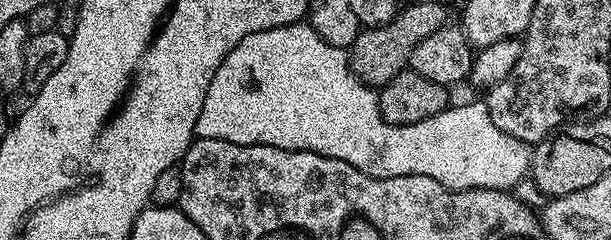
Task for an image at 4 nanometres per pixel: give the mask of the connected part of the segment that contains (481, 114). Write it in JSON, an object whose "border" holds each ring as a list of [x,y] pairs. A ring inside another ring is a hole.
{"border":[[[300,21],[290,23],[277,29],[265,29],[261,33],[249,33],[249,37],[241,40],[236,47],[228,53],[225,61],[213,73],[213,81],[209,81],[209,89],[205,101],[201,105],[201,117],[197,117],[195,134],[201,139],[220,139],[230,143],[240,143],[241,145],[269,145],[277,149],[286,151],[312,151],[325,157],[333,157],[337,161],[345,161],[357,169],[361,169],[367,175],[375,179],[384,179],[385,177],[401,177],[402,175],[420,175],[421,177],[433,177],[441,185],[445,185],[450,191],[468,191],[469,189],[497,189],[506,191],[515,189],[515,186],[524,178],[528,178],[531,170],[532,148],[523,143],[517,137],[509,137],[493,123],[493,117],[489,115],[489,109],[486,102],[467,103],[464,107],[448,106],[447,110],[437,113],[433,117],[425,117],[425,121],[417,121],[413,125],[393,125],[387,123],[381,117],[381,105],[379,104],[379,91],[374,87],[368,87],[367,84],[355,76],[351,69],[351,60],[348,52],[337,45],[329,45],[318,33],[311,28],[310,22]]]}

